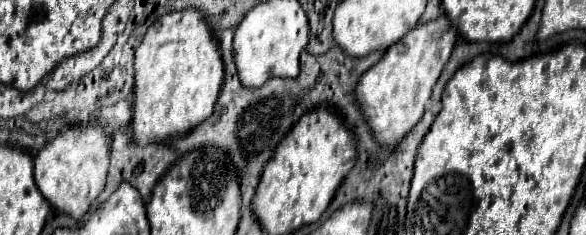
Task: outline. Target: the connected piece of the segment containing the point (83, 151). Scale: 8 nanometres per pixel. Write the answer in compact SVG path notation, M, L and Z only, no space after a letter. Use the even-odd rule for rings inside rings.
M89 123L85 127L69 127L65 133L57 135L47 143L35 157L35 183L41 195L61 213L81 219L105 187L107 167L109 167L109 143L103 125Z

